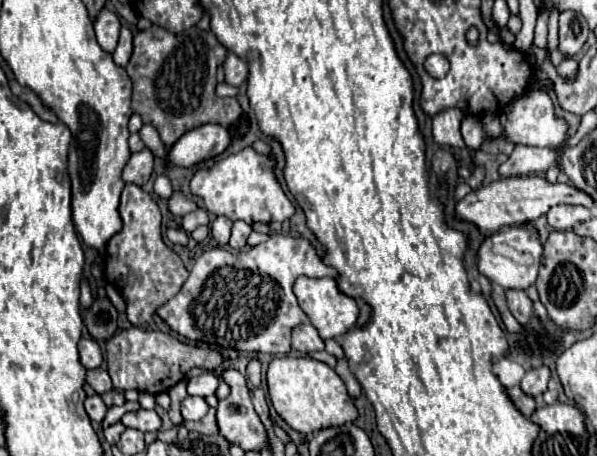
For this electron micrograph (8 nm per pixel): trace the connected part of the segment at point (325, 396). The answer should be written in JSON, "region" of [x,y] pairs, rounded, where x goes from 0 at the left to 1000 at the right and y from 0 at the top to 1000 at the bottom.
{"region":[[[466,781],[449,803],[449,864],[459,899],[479,930],[506,952],[533,947],[553,934],[573,934],[600,917],[596,890],[580,860],[573,829],[543,794],[509,781]]]}

